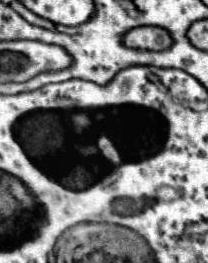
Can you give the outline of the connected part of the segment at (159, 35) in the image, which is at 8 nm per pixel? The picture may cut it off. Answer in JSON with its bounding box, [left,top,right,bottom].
[122,27,172,51]

